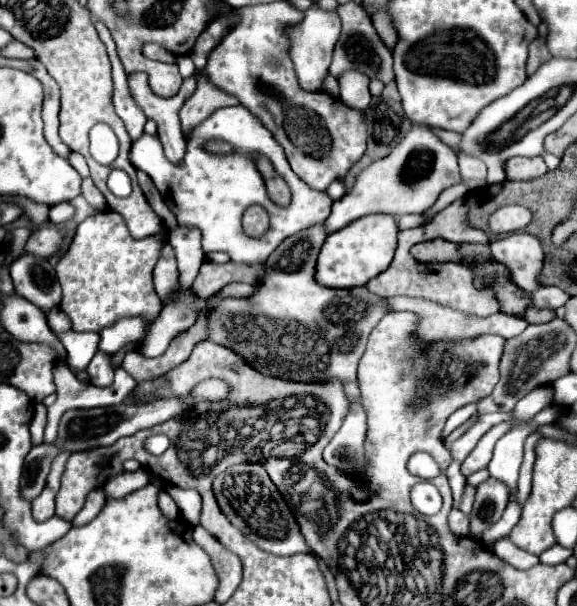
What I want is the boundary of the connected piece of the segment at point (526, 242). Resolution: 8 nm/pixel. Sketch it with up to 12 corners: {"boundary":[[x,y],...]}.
{"boundary":[[535,235],[493,241],[491,255],[529,293],[541,287],[543,249]]}

